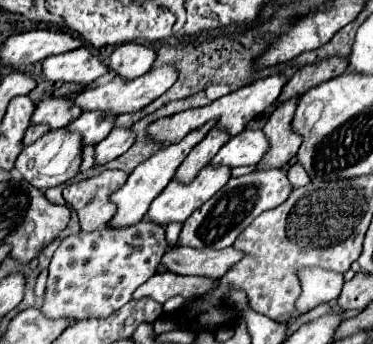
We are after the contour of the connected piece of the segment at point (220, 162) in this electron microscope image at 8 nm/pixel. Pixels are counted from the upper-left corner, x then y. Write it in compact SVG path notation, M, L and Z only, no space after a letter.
M243 130L243 134L233 136L211 160L211 166L253 166L267 152L267 138L261 130Z

